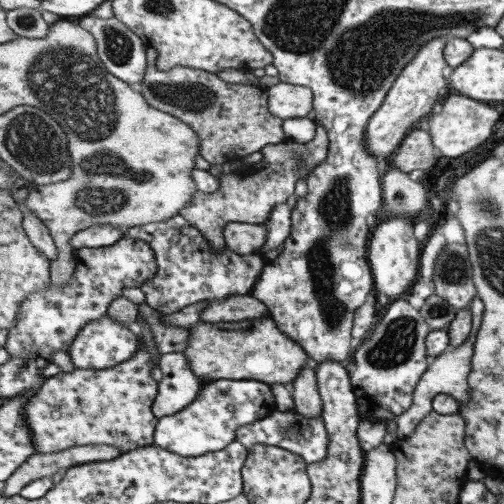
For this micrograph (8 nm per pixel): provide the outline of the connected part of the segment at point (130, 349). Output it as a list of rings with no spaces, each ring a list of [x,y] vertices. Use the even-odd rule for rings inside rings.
[[[103,315],[100,319],[91,320],[79,329],[68,348],[68,357],[72,366],[93,370],[96,368],[111,368],[120,362],[129,360],[138,350],[137,332],[134,327],[127,328],[125,325],[113,320],[109,315]]]

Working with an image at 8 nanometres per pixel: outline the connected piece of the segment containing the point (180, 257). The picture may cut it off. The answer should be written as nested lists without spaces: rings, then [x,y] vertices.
[[[286,203],[273,206],[267,220],[262,222],[266,228],[262,248],[248,255],[234,253],[227,247],[223,247],[221,252],[211,252],[210,244],[200,234],[199,229],[189,225],[178,214],[164,221],[125,229],[120,238],[142,240],[151,248],[155,258],[155,274],[139,286],[144,294],[144,303],[157,312],[169,314],[201,300],[221,300],[229,295],[249,294],[264,269],[266,258],[263,250],[273,250],[282,244],[289,234],[290,211]]]

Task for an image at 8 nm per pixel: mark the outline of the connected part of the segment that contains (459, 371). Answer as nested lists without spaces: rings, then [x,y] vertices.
[[[474,295],[471,300],[469,310],[471,313],[471,324],[468,337],[463,341],[463,344],[460,344],[457,348],[448,349],[446,352],[439,354],[439,356],[429,359],[428,368],[425,369],[425,372],[423,372],[420,379],[417,381],[417,384],[414,386],[411,404],[407,407],[407,410],[405,410],[403,414],[393,419],[396,424],[395,433],[397,438],[409,436],[414,431],[417,423],[431,410],[432,398],[435,395],[449,395],[459,402],[459,404],[466,403],[468,394],[470,393],[466,378],[467,373],[470,371],[472,344],[475,333],[479,328],[483,312],[483,303],[476,295]]]

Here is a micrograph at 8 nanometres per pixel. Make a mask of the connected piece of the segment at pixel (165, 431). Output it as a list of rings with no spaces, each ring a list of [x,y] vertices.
[[[214,380],[203,382],[198,395],[185,408],[159,418],[152,444],[185,459],[215,452],[234,441],[234,430],[270,415],[276,410],[270,385],[258,380]]]

